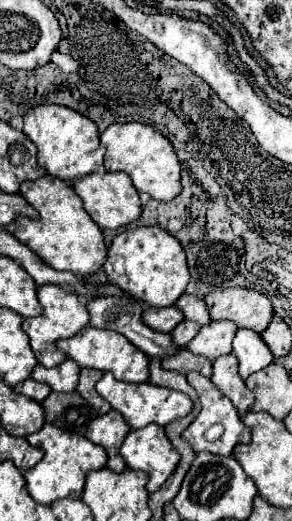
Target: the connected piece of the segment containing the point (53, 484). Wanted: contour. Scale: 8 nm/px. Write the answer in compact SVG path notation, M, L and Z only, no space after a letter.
M43 424L41 430L27 436L27 442L35 448L41 448L45 452L45 458L37 462L37 466L29 468L25 472L27 490L33 496L33 500L41 504L51 504L59 498L79 498L85 484L85 474L89 470L99 470L107 462L105 448L99 444L93 444L85 436L77 436L75 432L63 432L61 428L53 424Z

